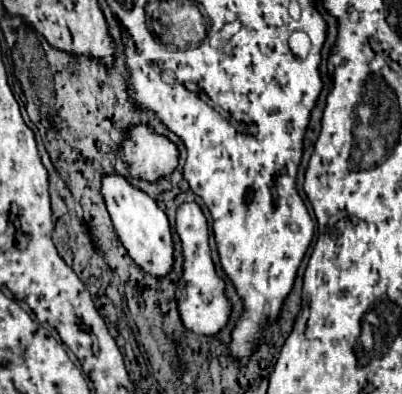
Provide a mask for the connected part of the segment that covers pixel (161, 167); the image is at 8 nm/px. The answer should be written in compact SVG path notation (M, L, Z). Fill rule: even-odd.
M135 126L133 130L129 130L121 150L135 178L155 182L177 168L177 146L169 138L155 134L147 126Z

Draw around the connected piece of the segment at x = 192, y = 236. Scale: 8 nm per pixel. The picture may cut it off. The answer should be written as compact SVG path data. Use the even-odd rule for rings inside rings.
M185 202L179 206L177 218L175 218L175 230L177 230L177 234L181 238L181 246L183 246L183 274L181 274L181 278L177 282L177 290L175 290L179 316L187 330L191 330L195 334L213 336L227 324L231 304L225 298L225 284L217 276L213 260L211 260L207 220L197 202ZM181 294L185 294L183 302L181 302Z

